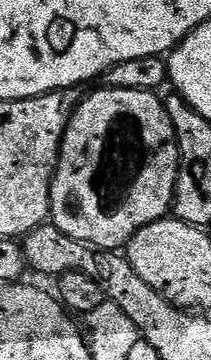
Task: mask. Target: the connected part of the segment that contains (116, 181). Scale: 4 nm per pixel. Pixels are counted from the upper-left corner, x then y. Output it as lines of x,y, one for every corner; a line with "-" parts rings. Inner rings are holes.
101,86
101,91
93,95
85,94
76,104
72,113
72,120
64,134
64,144
60,146
60,161
56,164
56,174
52,176
52,210
50,222
62,229
66,237
74,237
74,241
89,243
91,247
98,247
102,251
120,251
127,248
129,241
146,225
165,218
173,210
176,197
176,178
180,168
180,150
176,144
176,130
168,116
168,109
163,98
155,91
139,91
138,89
122,89
121,87

